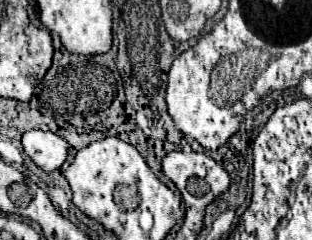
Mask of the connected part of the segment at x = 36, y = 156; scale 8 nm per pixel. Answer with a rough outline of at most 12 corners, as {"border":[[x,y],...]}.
{"border":[[26,131],[24,153],[46,173],[62,167],[68,143],[52,131]]}

